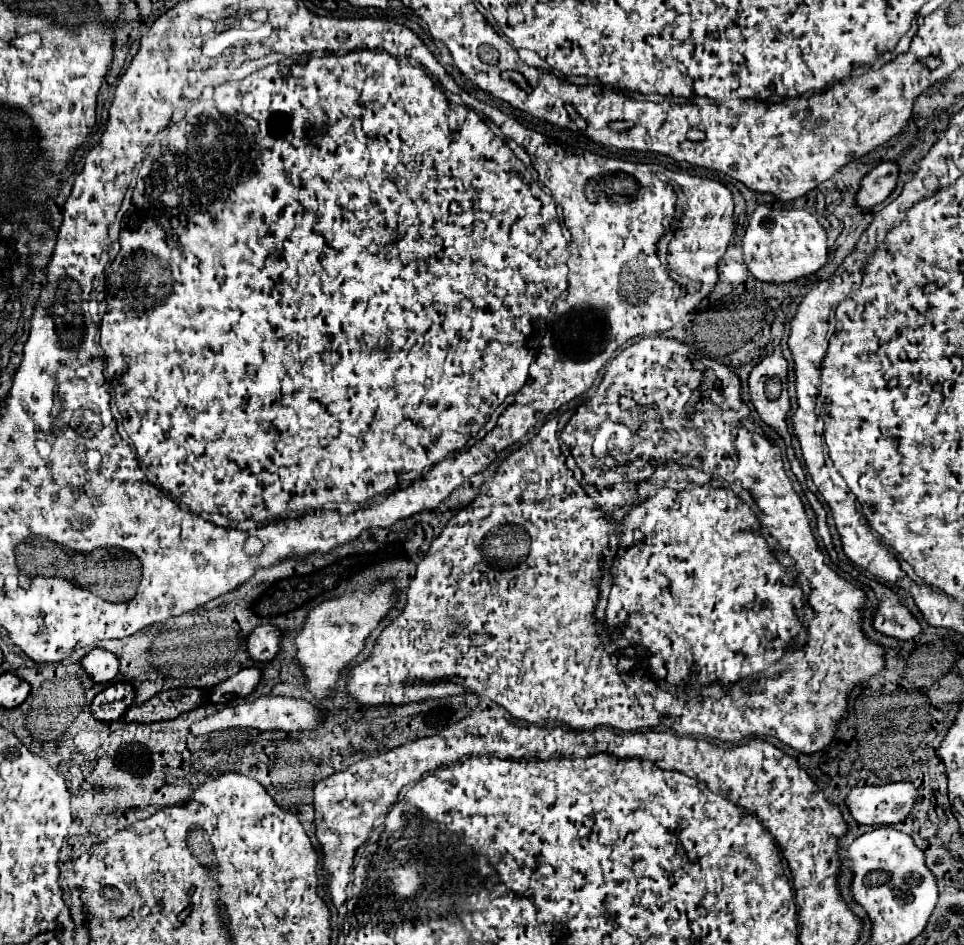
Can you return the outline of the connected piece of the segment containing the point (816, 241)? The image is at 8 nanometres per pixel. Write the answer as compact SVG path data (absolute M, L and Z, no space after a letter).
M756 206L744 234L744 262L762 282L790 282L818 272L828 262L828 234L808 210L778 210Z

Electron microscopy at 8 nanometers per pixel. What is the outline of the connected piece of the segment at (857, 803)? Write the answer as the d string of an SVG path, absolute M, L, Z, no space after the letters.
M890 782L884 786L858 786L846 798L846 804L858 824L886 826L902 822L918 800L918 788L912 782Z

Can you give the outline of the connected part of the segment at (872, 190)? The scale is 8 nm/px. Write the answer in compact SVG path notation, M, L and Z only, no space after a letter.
M880 162L870 174L864 176L860 192L856 196L858 206L872 208L886 200L886 196L896 188L898 180L898 164L896 162Z

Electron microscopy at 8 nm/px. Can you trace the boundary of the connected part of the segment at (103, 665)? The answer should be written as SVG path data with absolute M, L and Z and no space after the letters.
M94 648L92 652L88 652L82 658L82 666L86 668L86 672L94 678L94 682L110 682L114 680L114 676L118 674L118 666L120 660L116 658L116 654L102 650L102 648Z

